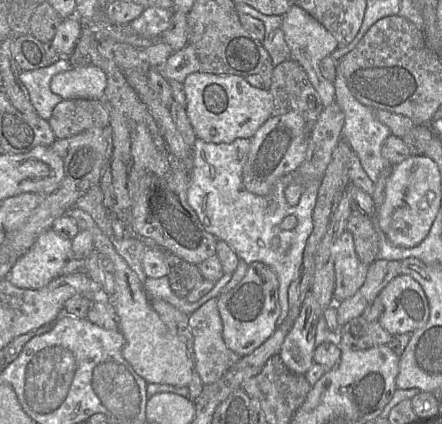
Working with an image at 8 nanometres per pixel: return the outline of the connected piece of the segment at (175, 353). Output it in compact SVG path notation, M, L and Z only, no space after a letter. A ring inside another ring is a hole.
M73 206L66 215L75 220L79 231L85 230L92 234L94 249L106 255L114 265L115 290L111 300L119 318L119 331L126 341L122 350L123 357L147 383L188 387L195 370L195 361L191 359L185 343L165 325L152 308L137 274L117 253L110 238L98 228L87 212Z

